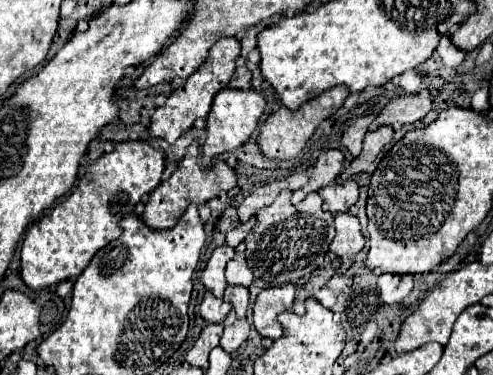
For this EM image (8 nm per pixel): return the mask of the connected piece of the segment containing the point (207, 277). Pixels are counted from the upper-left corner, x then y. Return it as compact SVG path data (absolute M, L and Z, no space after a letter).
M222 245L222 247L216 247L206 269L202 271L202 283L208 291L212 291L216 297L222 297L224 289L226 289L226 277L224 277L224 269L226 269L226 263L234 257L234 249L228 247L228 245Z

